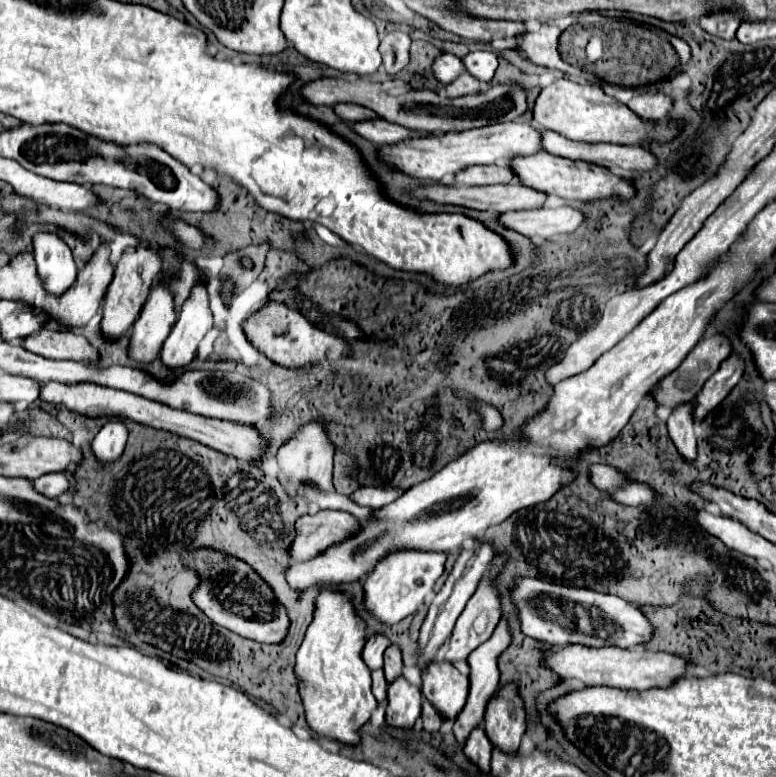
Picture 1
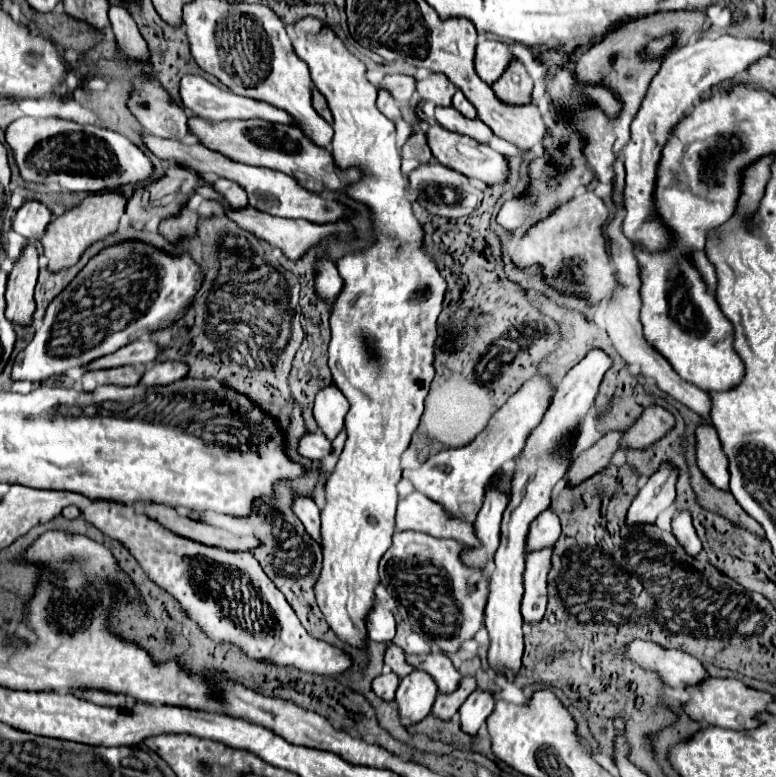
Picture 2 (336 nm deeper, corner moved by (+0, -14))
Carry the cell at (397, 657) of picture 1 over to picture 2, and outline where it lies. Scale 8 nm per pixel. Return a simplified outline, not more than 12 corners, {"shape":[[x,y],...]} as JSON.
{"shape":[[390,644],[384,664],[400,678],[414,668],[406,662],[402,648]]}

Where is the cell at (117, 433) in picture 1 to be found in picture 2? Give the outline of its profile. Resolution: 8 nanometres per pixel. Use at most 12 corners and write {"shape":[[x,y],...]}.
{"shape":[[156,362],[142,384],[172,384],[188,374],[184,362]]}

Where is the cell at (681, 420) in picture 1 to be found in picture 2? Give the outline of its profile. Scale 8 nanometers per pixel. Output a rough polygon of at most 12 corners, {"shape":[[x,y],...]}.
{"shape":[[680,512],[672,520],[672,532],[694,556],[702,544],[694,532],[690,512]]}

